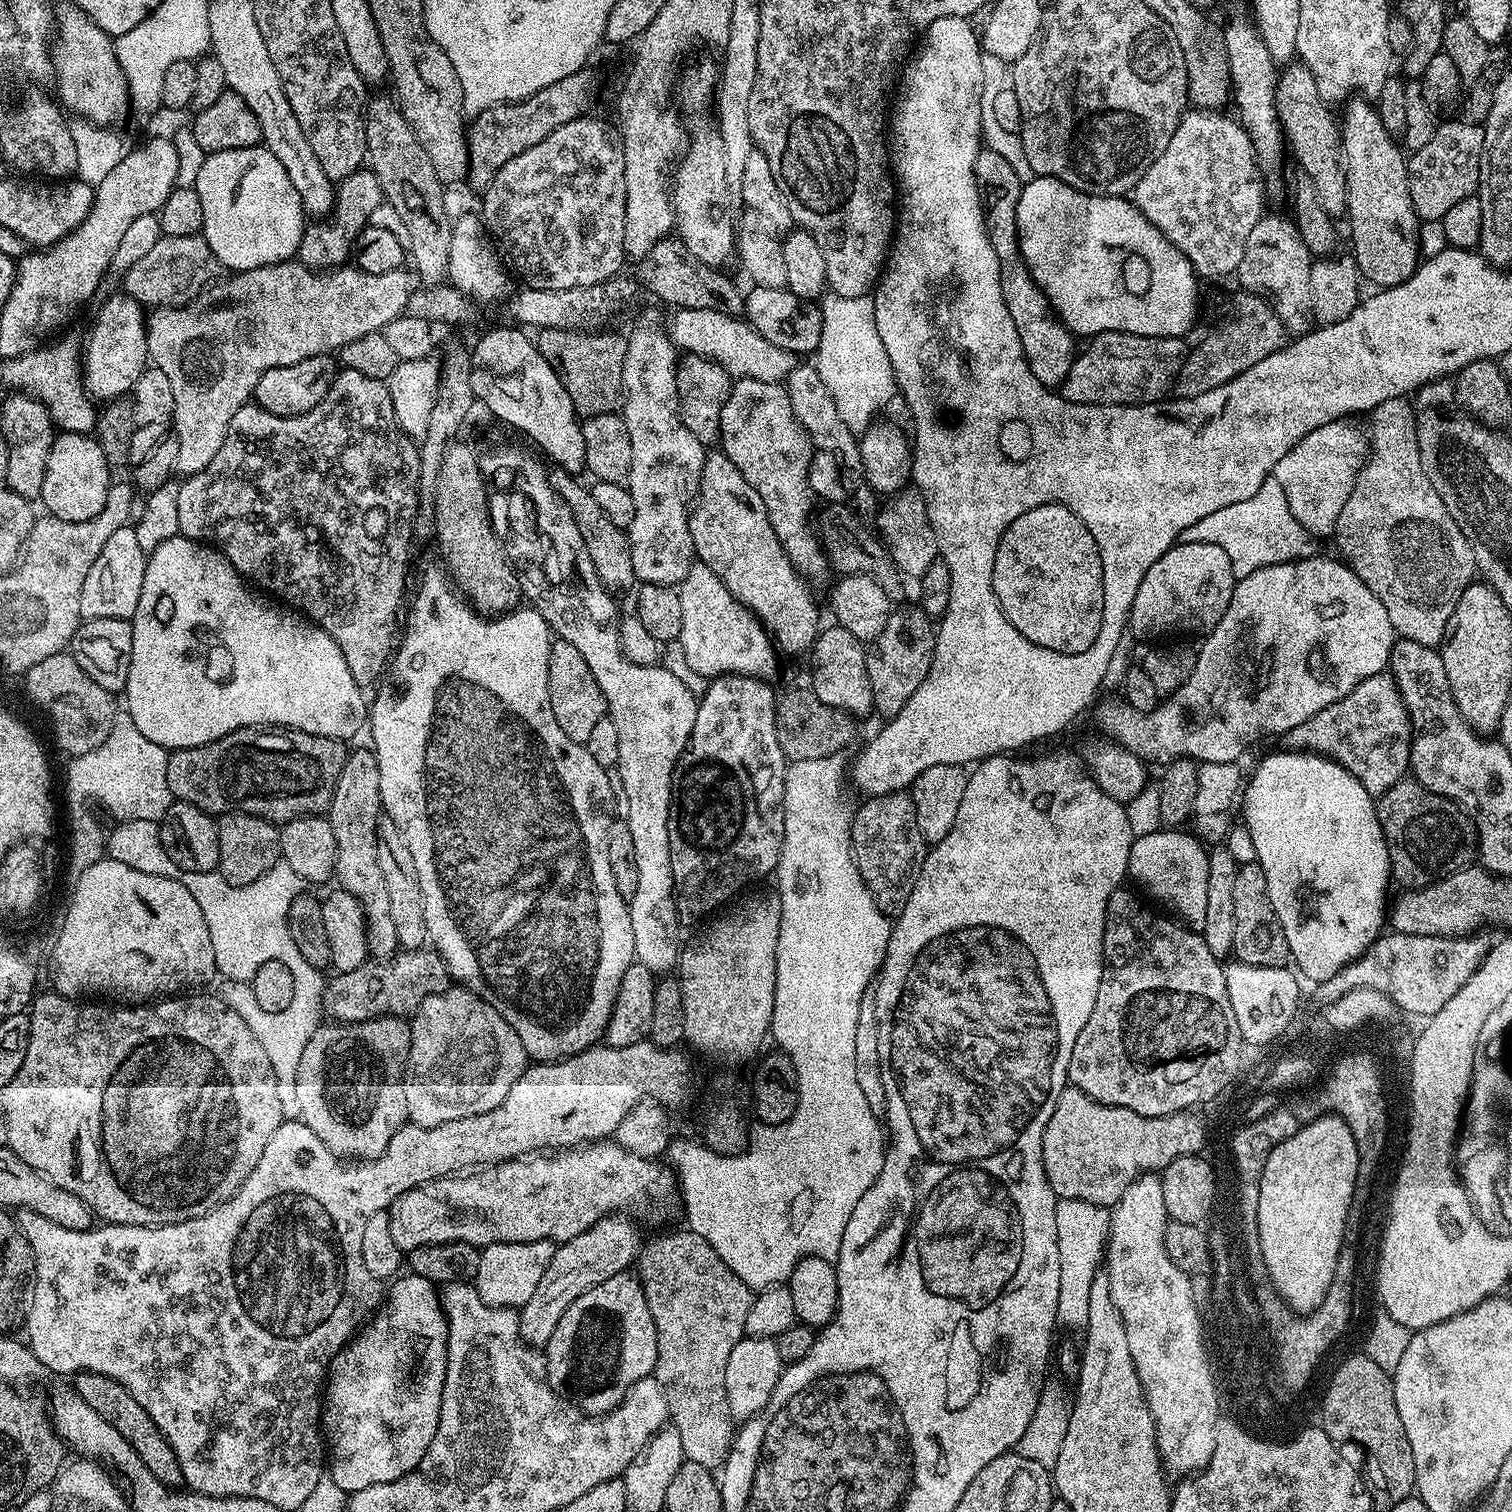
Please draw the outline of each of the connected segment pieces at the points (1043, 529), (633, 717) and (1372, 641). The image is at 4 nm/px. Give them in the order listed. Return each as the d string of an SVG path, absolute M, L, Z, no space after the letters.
M1043 504L1026 510L1026 514L1018 514L1002 534L998 554L994 554L994 594L1010 626L1014 626L1018 634L1046 650L1073 656L1090 650L1098 638L1102 626L1105 571L1098 542L1094 542L1094 534L1086 530L1086 522L1066 506Z
M600 580L596 586L596 644L580 646L578 654L586 658L590 674L598 682L604 695L607 715L611 716L618 730L618 762L616 768L622 778L622 804L628 807L626 819L630 834L634 838L634 862L638 870L638 890L630 897L628 913L630 926L634 930L634 950L636 960L654 974L668 974L677 967L681 954L681 945L676 945L676 898L674 895L674 878L670 870L670 806L672 805L672 769L677 760L688 747L688 739L694 730L694 718L698 703L697 693L690 691L683 682L674 678L663 666L644 668L641 664L630 662L620 645L620 630L611 620L616 616L616 604L613 593L605 588Z
M1321 555L1308 556L1304 560L1291 560L1274 566L1264 566L1262 570L1256 570L1254 574L1239 577L1234 586L1234 594L1230 598L1230 606L1226 606L1226 614L1218 622L1218 626L1207 637L1204 645L1199 645L1196 653L1196 665L1190 674L1190 678L1177 692L1171 693L1163 702L1157 704L1153 712L1142 712L1144 720L1152 720L1156 724L1156 732L1188 732L1192 736L1192 692L1196 692L1196 704L1200 704L1200 716L1208 716L1208 720L1200 720L1204 728L1200 728L1200 736L1196 736L1196 748L1188 748L1187 759L1195 760L1201 765L1208 764L1208 756L1212 756L1212 764L1232 766L1236 759L1247 750L1251 744L1264 740L1267 736L1283 737L1285 732L1294 730L1294 726L1302 726L1306 718L1314 718L1318 710L1326 710L1334 702L1346 698L1358 682L1370 678L1374 674L1385 671L1389 667L1392 658L1392 646L1398 637L1394 626L1390 622L1390 614L1386 614L1386 606L1378 602L1378 598L1354 574L1354 570L1347 564L1337 560L1326 560Z

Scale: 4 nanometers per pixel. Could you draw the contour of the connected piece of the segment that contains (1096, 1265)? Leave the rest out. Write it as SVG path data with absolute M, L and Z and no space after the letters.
M1085 1200L1056 1201L1058 1222L1058 1258L1062 1258L1062 1286L1058 1286L1057 1321L1068 1328L1083 1329L1088 1323L1090 1310L1090 1285L1101 1271L1106 1256L1108 1228L1112 1217L1107 1207Z

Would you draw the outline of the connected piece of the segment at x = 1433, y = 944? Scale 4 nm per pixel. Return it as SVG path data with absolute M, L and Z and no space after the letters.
M1401 932L1381 934L1369 948L1364 951L1338 974L1334 974L1329 980L1323 981L1323 993L1340 993L1343 989L1352 988L1352 985L1376 982L1378 988L1387 989L1406 1008L1412 1008L1414 1013L1430 1012L1434 1014L1458 994L1458 990L1466 984L1474 974L1481 962L1486 958L1490 947L1490 940L1481 934L1469 934L1466 936L1411 936Z

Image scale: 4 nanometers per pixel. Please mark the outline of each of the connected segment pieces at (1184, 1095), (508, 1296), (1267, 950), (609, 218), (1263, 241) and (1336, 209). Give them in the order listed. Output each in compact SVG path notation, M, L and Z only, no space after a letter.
M1121 886L1117 888L1114 894L1110 894L1110 902L1106 906L1106 922L1104 923L1104 973L1100 979L1098 986L1098 998L1094 1002L1094 1010L1090 1010L1090 1018L1086 1022L1086 1026L1082 1026L1082 1034L1078 1034L1078 1042L1074 1042L1074 1050L1070 1050L1070 1066L1068 1067L1068 1084L1071 1087L1082 1090L1082 1094L1086 1094L1091 1100L1097 1100L1099 1104L1109 1104L1115 1108L1125 1108L1126 1110L1134 1110L1134 1114L1142 1114L1143 1116L1169 1116L1175 1112L1186 1112L1184 1104L1191 1104L1193 1100L1204 1100L1205 1097L1212 1096L1221 1084L1228 1081L1228 1077L1232 1076L1235 1066L1242 1062L1242 1041L1240 1031L1238 1030L1238 1018L1234 1018L1234 1006L1230 1006L1230 994L1226 994L1226 974L1224 973L1224 964L1221 957L1210 954L1210 946L1206 946L1203 935L1199 932L1192 931L1191 928L1177 922L1175 919L1169 918L1167 915L1155 916L1138 897L1135 891L1127 892L1127 887Z
M550 1240L538 1242L502 1242L483 1249L474 1286L484 1304L495 1308L521 1309L537 1289L542 1274L554 1257L557 1245Z
M1259 862L1241 864L1238 878L1234 878L1234 946L1232 956L1241 964L1250 966L1266 966L1282 968L1289 963L1290 953L1286 934L1282 930L1282 922L1278 922L1278 914L1274 914L1274 906L1270 902L1270 894L1266 890L1266 874Z
M581 118L566 122L566 126L558 126L558 130L542 138L538 146L530 146L530 150L522 150L522 154L510 158L510 162L494 174L490 186L483 189L484 227L499 251L516 263L527 287L552 291L594 286L606 283L621 271L626 210L624 143L615 123L588 119Z
M1261 216L1258 226L1250 230L1250 238L1246 238L1246 254L1242 254L1242 262L1238 262L1234 276L1240 279L1239 287L1243 291L1267 300L1274 314L1278 314L1285 333L1298 337L1311 332L1316 324L1314 301L1310 295L1310 270L1314 258L1310 250L1306 250L1302 234L1298 234L1296 221L1284 216Z
M1289 63L1279 73L1276 81L1276 109L1284 128L1287 147L1291 155L1293 152L1300 159L1299 171L1310 174L1310 182L1314 182L1314 190L1318 190L1322 210L1326 210L1330 217L1343 217L1348 210L1348 191L1342 163L1340 124L1337 117L1336 120L1332 117L1333 109L1328 102L1318 94L1317 83L1304 64Z

